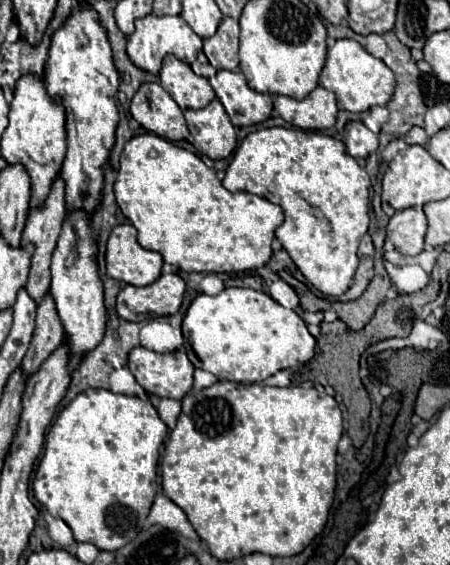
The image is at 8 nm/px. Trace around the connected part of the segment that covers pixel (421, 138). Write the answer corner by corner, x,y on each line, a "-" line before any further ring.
413,126
413,128
403,136
403,140
405,140
407,144
419,144
419,146
423,146
423,144
429,140
429,136
425,134
425,130
423,130
423,128

